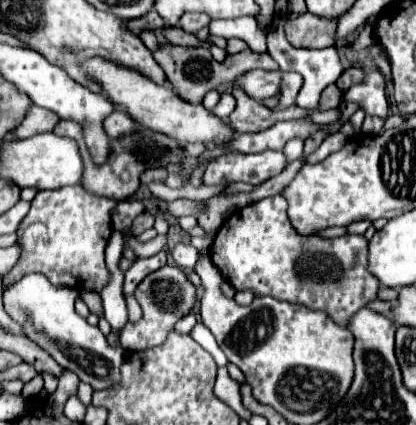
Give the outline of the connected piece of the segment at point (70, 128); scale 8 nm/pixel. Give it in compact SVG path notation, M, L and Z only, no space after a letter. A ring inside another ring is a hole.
M58 121L58 125L54 127L54 133L60 137L72 137L78 145L78 149L86 153L86 145L84 145L84 137L82 137L82 127L76 125L74 121Z

